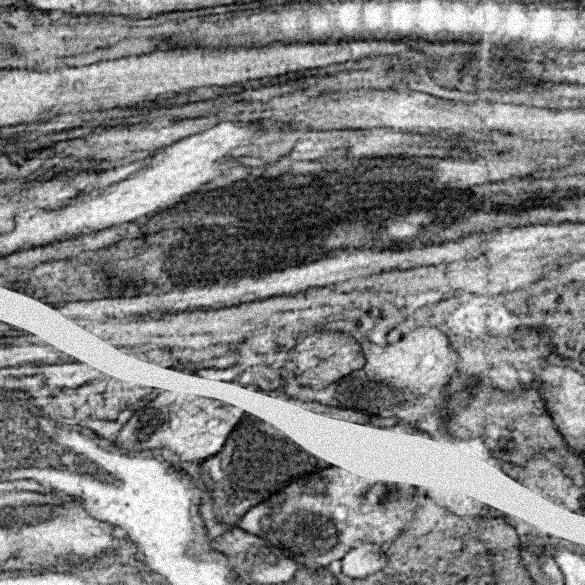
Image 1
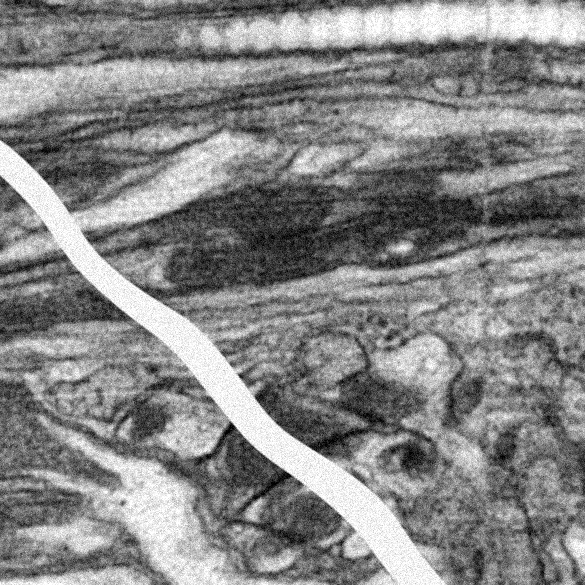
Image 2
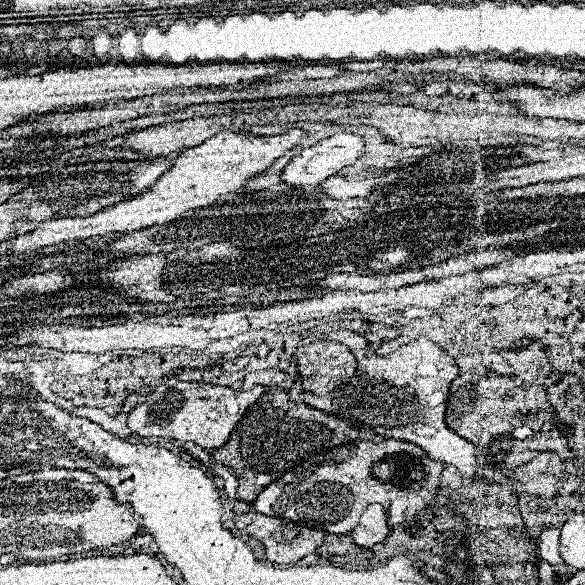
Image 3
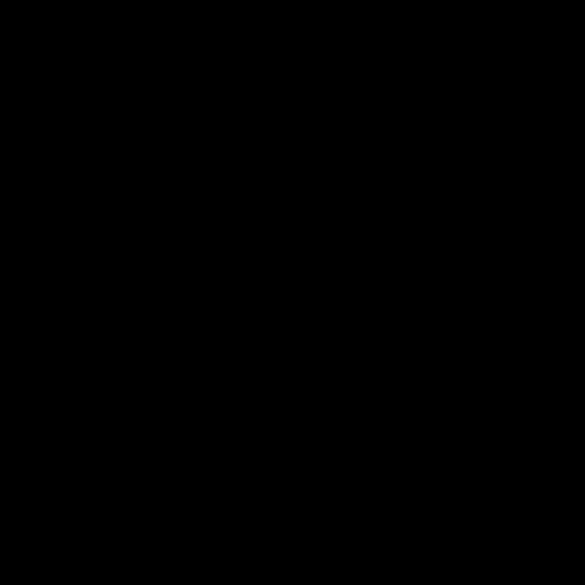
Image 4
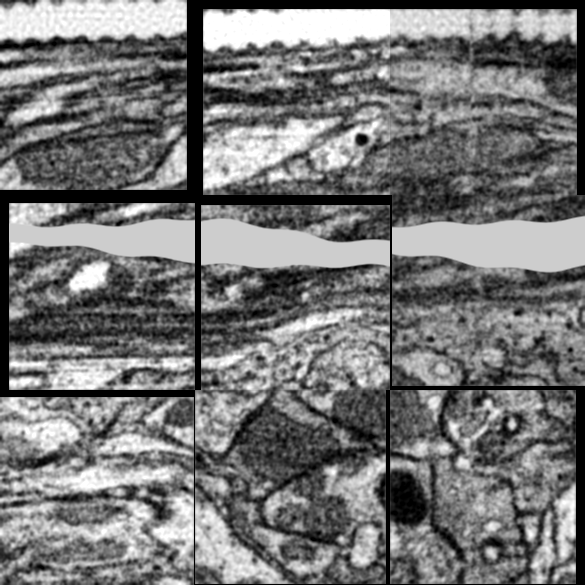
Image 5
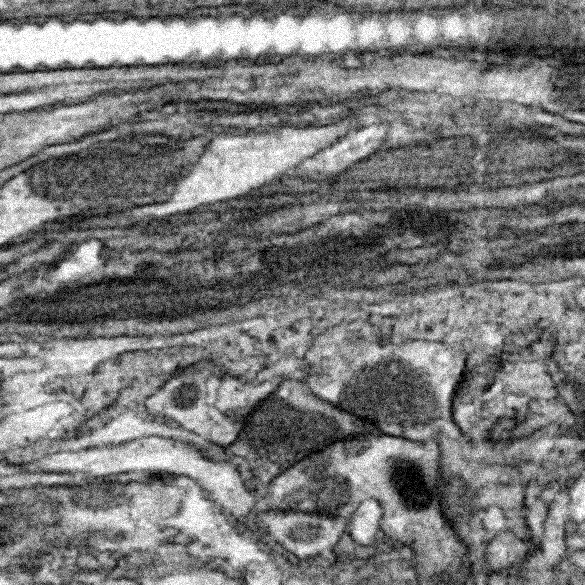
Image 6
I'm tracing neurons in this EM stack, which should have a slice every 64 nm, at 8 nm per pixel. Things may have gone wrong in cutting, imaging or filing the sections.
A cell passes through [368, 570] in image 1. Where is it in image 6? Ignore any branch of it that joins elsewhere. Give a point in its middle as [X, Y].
[364, 521]

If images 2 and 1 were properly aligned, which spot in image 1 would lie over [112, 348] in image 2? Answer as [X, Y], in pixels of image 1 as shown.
[125, 329]

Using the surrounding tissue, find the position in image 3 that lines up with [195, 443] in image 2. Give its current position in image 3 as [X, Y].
[205, 433]

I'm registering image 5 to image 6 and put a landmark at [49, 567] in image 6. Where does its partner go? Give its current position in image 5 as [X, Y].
[48, 581]

